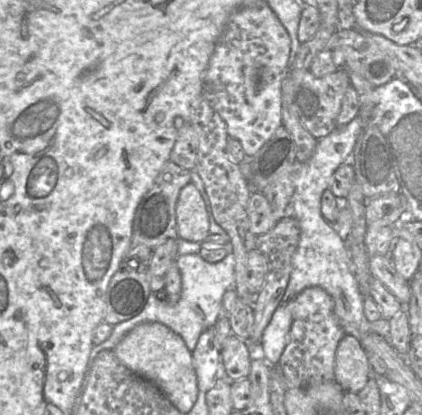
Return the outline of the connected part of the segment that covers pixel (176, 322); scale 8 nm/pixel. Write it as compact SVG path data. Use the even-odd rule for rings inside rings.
M229 253L223 260L216 263L205 261L199 254L179 255L175 260L175 264L179 268L182 279L178 302L175 305L169 305L160 293L151 293L145 307L138 315L113 326L112 333L107 340L92 346L86 368L86 376L91 370L99 352L102 350L114 350L121 339L140 324L150 322L164 324L180 335L188 349L193 351L200 335L212 327L218 319L225 316L222 298L228 289L233 289L235 286L235 259L233 255Z

